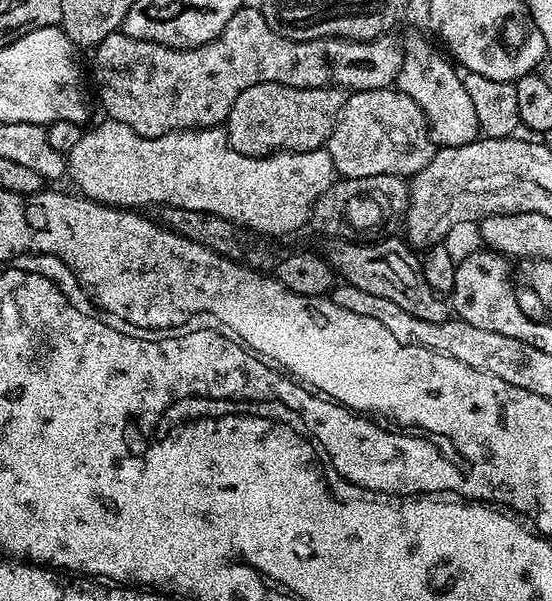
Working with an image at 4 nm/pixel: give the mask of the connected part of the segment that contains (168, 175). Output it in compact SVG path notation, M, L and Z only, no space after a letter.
M104 119L97 129L89 128L66 153L66 173L83 196L104 205L144 207L140 205L173 205L190 211L210 211L230 219L243 229L257 235L292 233L309 224L317 199L332 185L337 176L327 148L311 149L305 153L271 153L268 157L251 157L234 151L223 128L179 129L161 137L138 135L126 123Z

